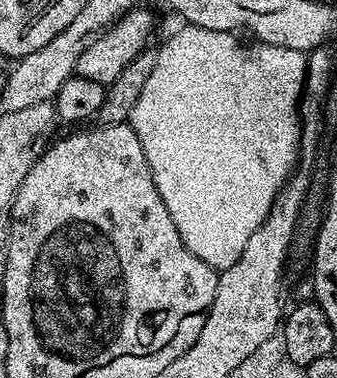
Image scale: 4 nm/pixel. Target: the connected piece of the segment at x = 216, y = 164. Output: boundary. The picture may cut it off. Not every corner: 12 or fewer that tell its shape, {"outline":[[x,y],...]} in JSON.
{"outline":[[180,25],[129,119],[222,272],[299,161],[307,54]]}

